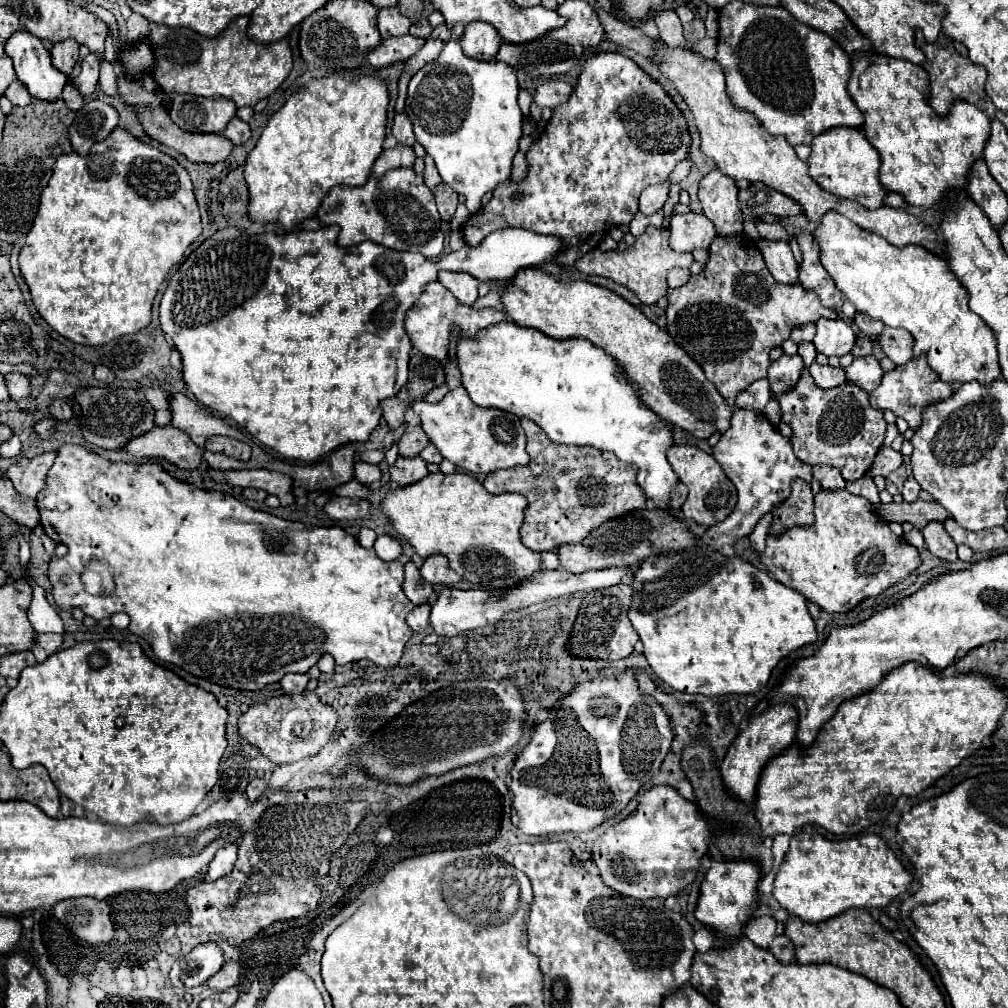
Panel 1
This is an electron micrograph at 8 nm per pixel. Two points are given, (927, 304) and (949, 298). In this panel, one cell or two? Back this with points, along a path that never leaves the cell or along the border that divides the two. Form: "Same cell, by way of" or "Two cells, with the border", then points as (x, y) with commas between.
Same cell, by way of (938, 299)

